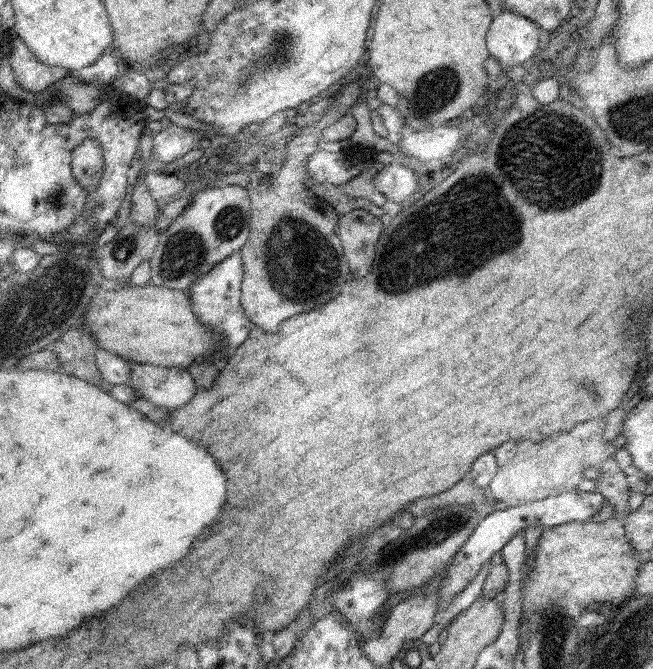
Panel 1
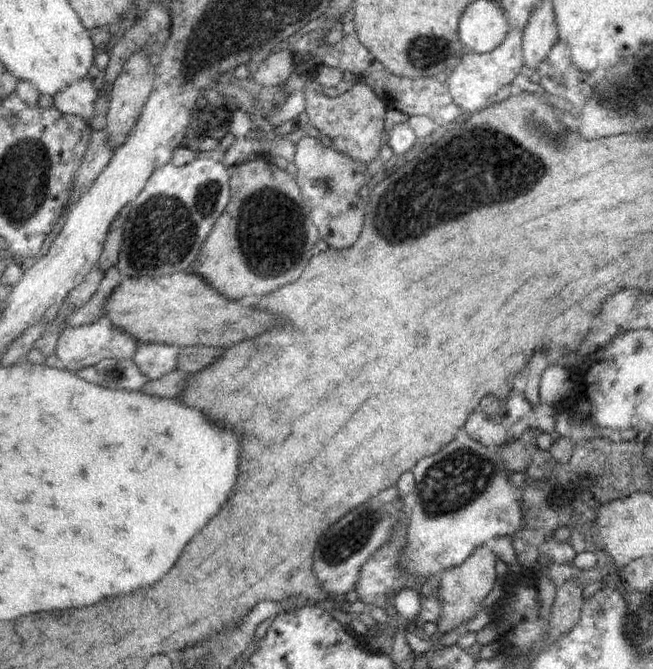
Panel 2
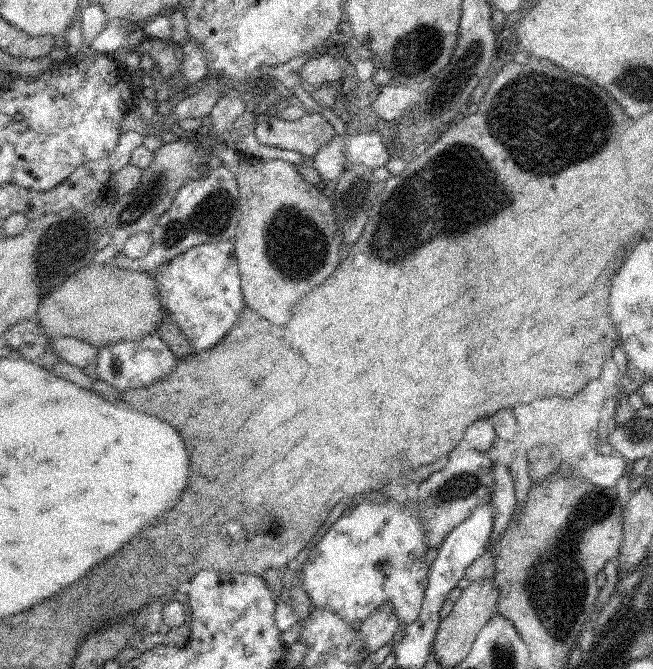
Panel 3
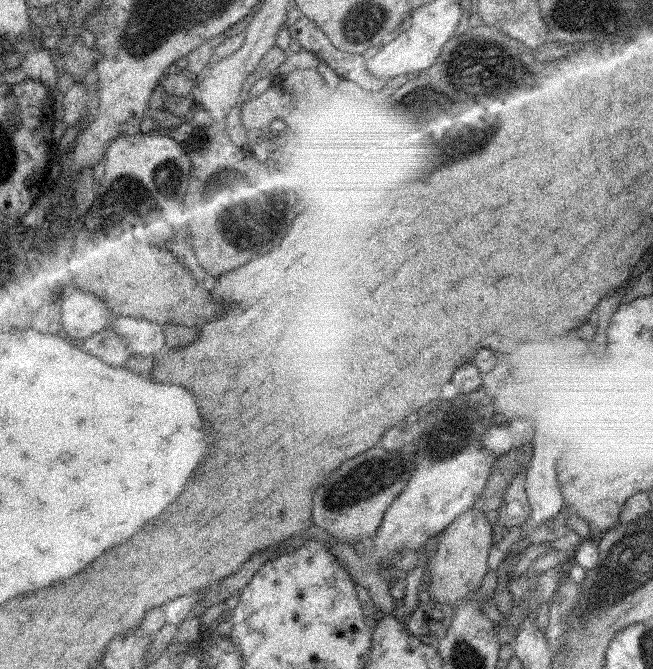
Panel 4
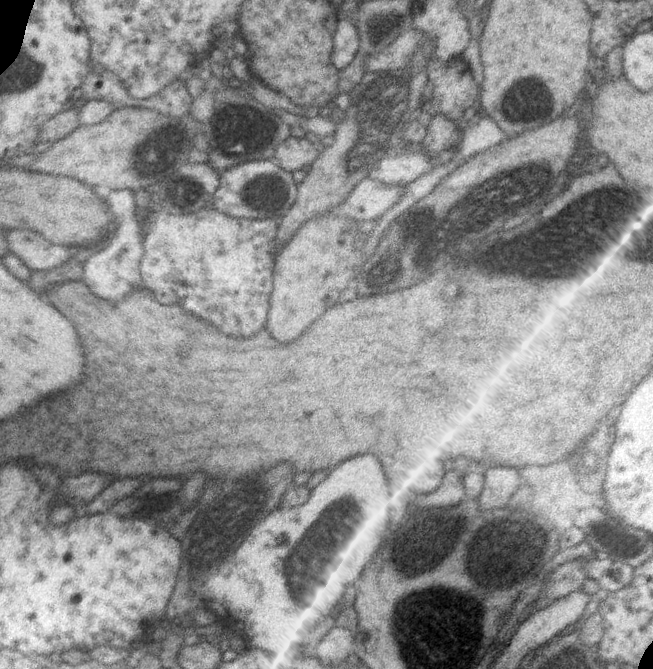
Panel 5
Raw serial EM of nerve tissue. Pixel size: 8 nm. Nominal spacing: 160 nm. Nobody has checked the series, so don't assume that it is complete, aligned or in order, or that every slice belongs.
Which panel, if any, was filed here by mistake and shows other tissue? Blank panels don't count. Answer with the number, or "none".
none

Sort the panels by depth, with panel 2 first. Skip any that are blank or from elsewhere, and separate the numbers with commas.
2, 4, 1, 3, 5

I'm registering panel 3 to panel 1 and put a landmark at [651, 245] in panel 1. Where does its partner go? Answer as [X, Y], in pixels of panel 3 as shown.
[651, 203]

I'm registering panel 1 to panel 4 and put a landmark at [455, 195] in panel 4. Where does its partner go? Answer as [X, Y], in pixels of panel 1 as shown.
[493, 286]

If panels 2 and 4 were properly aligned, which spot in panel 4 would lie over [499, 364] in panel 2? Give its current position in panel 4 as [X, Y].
[485, 314]

